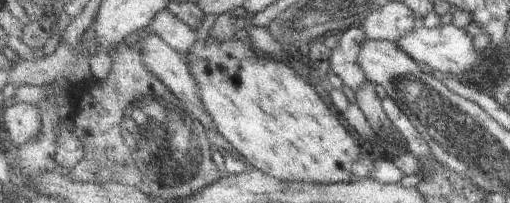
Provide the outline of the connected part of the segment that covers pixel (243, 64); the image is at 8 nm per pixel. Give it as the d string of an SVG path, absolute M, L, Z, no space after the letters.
M205 33L201 34L186 58L198 81L202 100L216 121L217 130L245 156L250 167L287 181L332 184L358 180L352 174L352 166L365 156L364 148L320 98L314 85L300 76L288 59L276 58L253 47L247 38L222 40L210 37L208 40Z

